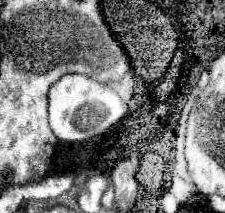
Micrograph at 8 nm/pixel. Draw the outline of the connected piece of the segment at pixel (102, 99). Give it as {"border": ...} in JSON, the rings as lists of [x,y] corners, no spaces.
{"border":[[[66,74],[48,92],[48,114],[50,128],[62,142],[86,142],[94,136],[108,132],[116,122],[120,122],[128,112],[126,102],[106,84],[100,84],[84,74]]]}

